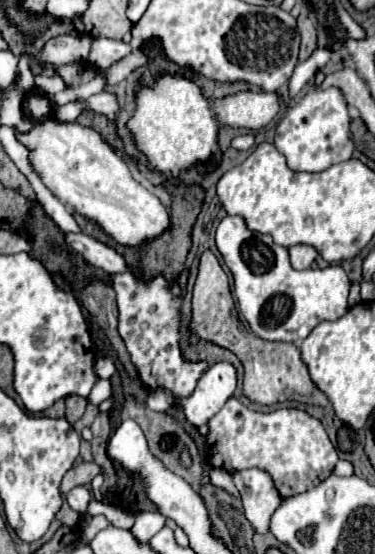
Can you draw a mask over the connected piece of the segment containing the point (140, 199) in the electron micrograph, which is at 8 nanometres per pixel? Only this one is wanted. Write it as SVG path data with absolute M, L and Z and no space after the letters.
M47 116L29 134L17 134L29 148L29 160L45 186L71 210L95 220L115 242L141 246L163 234L169 226L169 212L155 194L133 180L127 164L93 130L75 122L63 124Z

